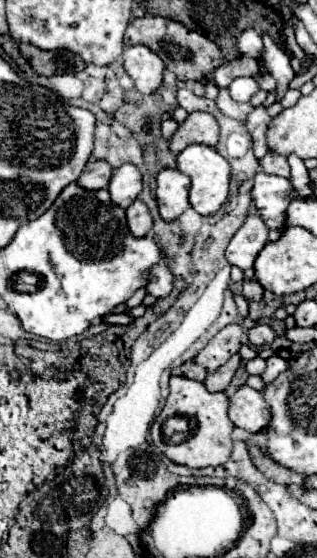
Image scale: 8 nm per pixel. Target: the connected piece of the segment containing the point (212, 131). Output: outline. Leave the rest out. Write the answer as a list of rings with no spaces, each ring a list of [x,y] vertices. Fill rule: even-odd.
[[[190,113],[170,137],[168,147],[174,155],[178,155],[192,143],[204,143],[212,147],[218,143],[218,121],[210,113]]]

